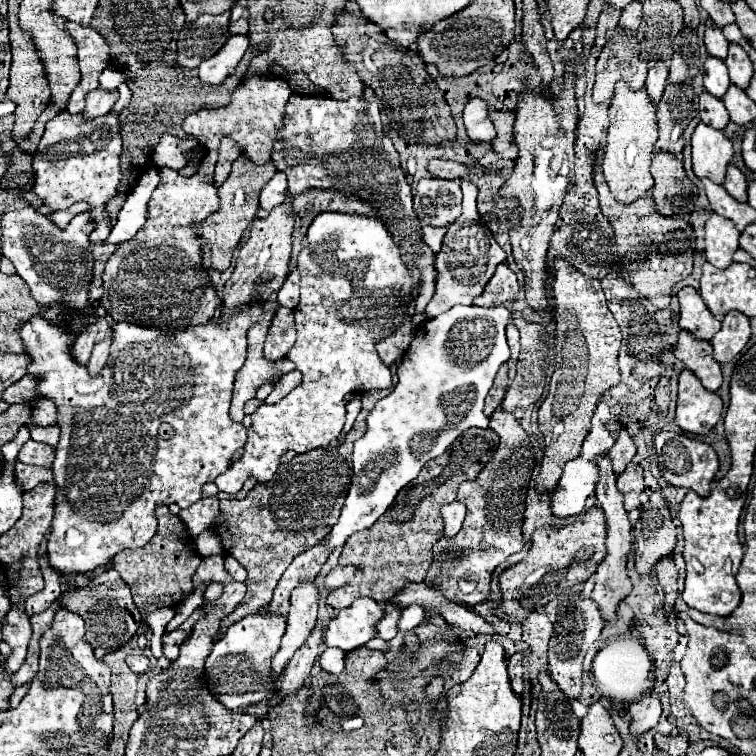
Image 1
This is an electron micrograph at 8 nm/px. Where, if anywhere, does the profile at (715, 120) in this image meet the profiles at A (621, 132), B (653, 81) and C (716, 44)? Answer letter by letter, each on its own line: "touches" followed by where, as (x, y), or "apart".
A: apart
B: apart
C: apart

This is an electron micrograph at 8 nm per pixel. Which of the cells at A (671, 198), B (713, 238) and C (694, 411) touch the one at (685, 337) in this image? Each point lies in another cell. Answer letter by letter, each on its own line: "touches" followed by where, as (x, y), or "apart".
A: apart
B: apart
C: touches (699, 380)

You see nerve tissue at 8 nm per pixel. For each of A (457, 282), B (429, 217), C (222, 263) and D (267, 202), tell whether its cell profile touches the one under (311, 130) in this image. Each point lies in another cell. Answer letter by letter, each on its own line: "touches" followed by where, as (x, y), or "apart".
A: touches (434, 281)
B: touches (415, 212)
C: touches (273, 166)
D: touches (286, 181)

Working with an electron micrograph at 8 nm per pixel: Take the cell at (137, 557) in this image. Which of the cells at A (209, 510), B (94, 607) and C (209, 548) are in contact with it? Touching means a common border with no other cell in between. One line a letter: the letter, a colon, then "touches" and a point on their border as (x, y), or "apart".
A: touches (185, 526)
B: touches (130, 592)
C: touches (195, 548)

